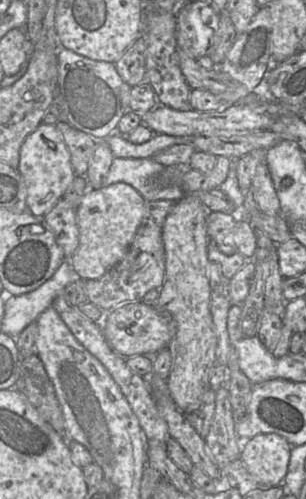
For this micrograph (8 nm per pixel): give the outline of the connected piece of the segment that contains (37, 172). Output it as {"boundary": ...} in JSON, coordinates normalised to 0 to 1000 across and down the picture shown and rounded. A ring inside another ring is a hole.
{"boundary":[[[134,246],[85,275],[65,299],[59,343],[88,381],[88,423],[144,433],[212,389],[248,351],[225,301],[180,251]]]}

